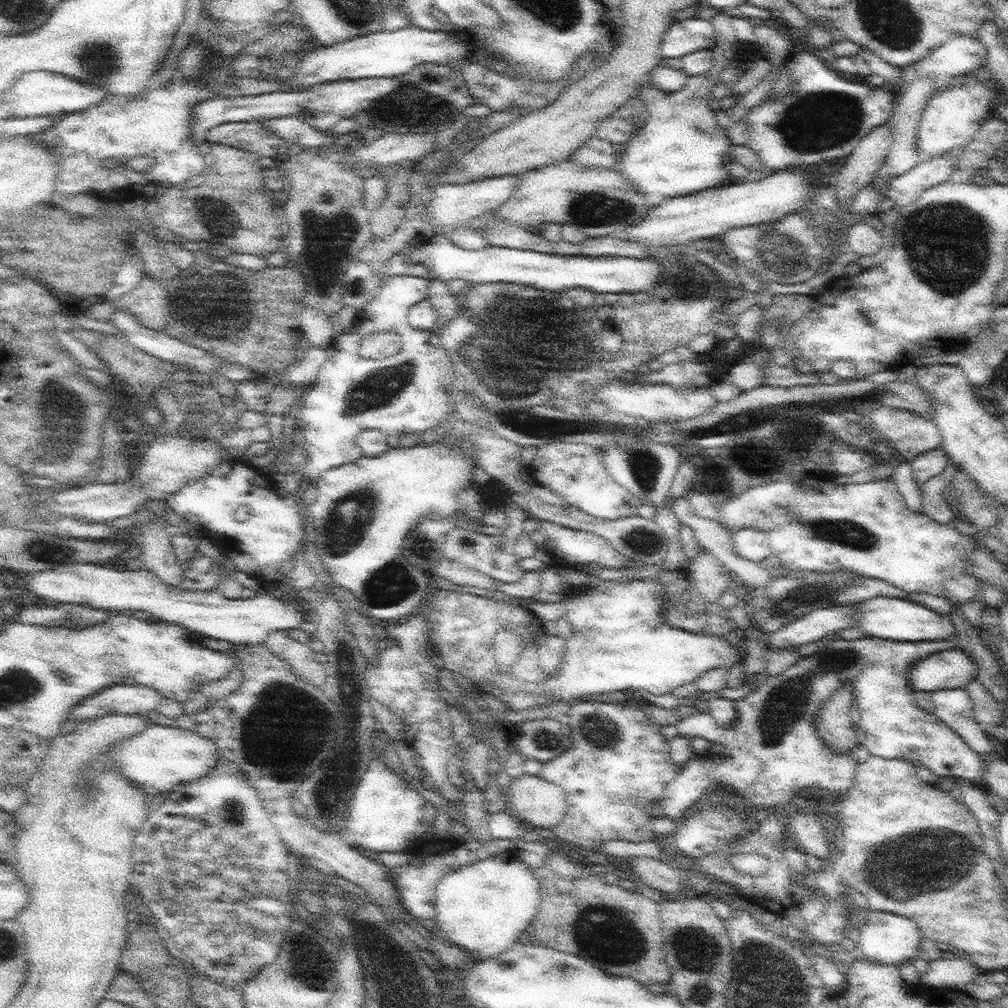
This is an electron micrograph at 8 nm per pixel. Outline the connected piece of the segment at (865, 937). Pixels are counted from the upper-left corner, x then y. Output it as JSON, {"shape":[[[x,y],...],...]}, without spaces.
{"shape":[[[870,909],[864,926],[859,930],[859,940],[856,942],[857,954],[872,962],[901,967],[918,957],[922,939],[922,932],[914,920],[893,912]]]}

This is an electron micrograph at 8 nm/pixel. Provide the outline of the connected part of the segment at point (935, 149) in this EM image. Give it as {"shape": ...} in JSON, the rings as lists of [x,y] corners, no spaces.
{"shape":[[[956,76],[944,91],[932,95],[918,128],[918,155],[922,163],[948,154],[954,148],[964,148],[976,137],[992,112],[994,85],[990,85],[991,82],[994,80],[981,82],[971,76]]]}

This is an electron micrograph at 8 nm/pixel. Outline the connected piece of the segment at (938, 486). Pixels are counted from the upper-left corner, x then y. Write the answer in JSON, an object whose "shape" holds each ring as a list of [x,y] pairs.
{"shape":[[[948,458],[946,470],[942,474],[939,474],[939,476],[930,478],[921,487],[922,508],[924,512],[941,524],[946,524],[952,520],[950,510],[946,508],[947,501],[943,493],[949,484],[951,484],[951,480],[956,473],[958,473],[958,466],[952,462],[952,459]]]}

